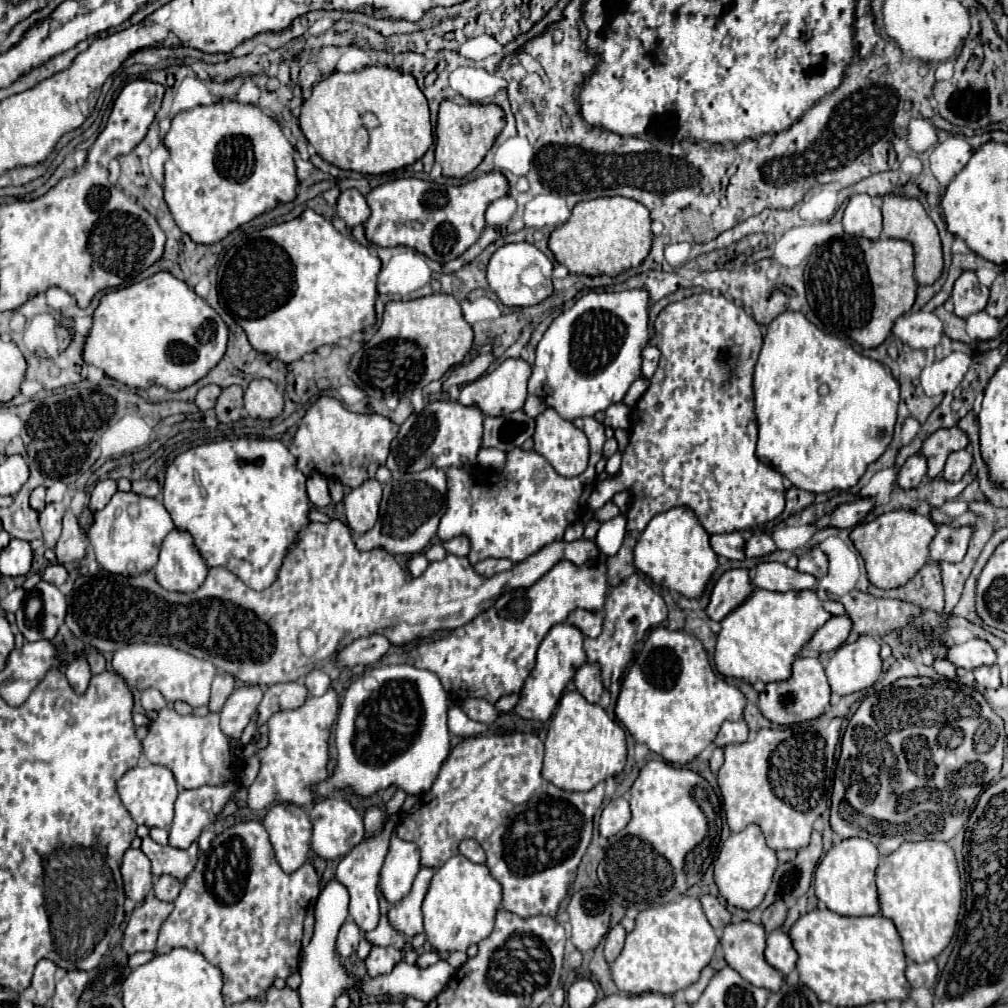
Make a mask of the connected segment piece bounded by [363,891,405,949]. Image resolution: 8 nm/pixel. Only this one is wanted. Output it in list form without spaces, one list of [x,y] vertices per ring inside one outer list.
[[[379,891],[379,905],[381,905],[381,921],[379,921],[379,925],[372,931],[363,933],[363,937],[365,937],[367,941],[371,941],[373,945],[381,945],[381,947],[383,947],[383,945],[393,945],[393,947],[397,947],[397,949],[403,949],[405,937],[403,937],[401,933],[397,933],[397,931],[389,925],[389,919],[387,919],[387,913],[389,913],[389,909],[391,909],[393,905],[383,897],[381,891]]]

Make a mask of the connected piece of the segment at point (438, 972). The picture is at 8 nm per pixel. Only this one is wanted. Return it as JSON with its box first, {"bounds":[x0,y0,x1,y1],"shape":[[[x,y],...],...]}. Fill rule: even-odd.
{"bounds":[361,959,455,1003],"shape":[[[443,959],[427,969],[419,969],[417,965],[399,961],[389,975],[361,981],[361,987],[377,997],[379,995],[389,995],[389,997],[415,995],[417,999],[423,999],[425,1003],[429,1003],[431,999],[439,995],[439,991],[443,991],[443,987],[447,985],[453,973],[455,969]]]}

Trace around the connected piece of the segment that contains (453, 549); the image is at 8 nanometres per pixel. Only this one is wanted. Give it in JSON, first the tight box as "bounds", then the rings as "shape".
{"bounds":[443,539,469,555],"shape":[[[449,539],[449,541],[443,541],[443,547],[447,553],[453,553],[453,555],[467,555],[469,547],[467,547],[467,539]]]}

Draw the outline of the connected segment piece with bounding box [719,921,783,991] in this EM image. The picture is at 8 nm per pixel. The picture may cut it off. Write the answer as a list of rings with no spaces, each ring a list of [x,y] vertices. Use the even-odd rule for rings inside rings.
[[[751,921],[729,923],[719,939],[725,961],[755,987],[765,987],[769,991],[779,991],[783,975],[775,971],[763,957],[765,949],[765,929]]]

